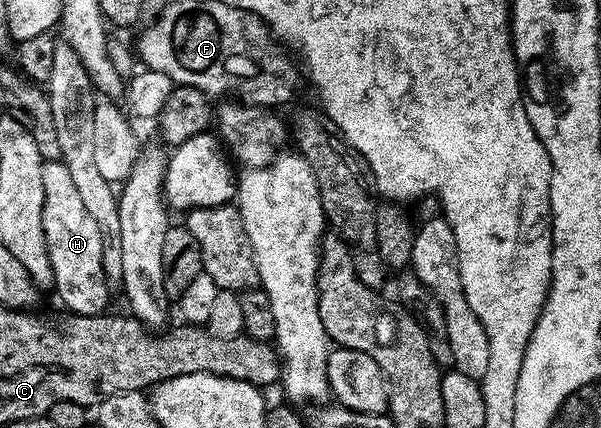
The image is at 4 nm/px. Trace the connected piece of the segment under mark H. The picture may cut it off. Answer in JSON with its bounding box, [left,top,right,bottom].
[42,162,111,315]

